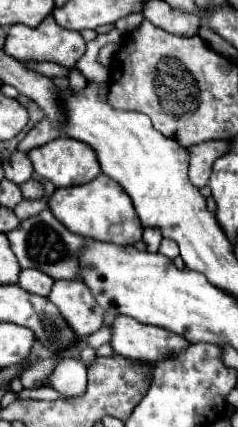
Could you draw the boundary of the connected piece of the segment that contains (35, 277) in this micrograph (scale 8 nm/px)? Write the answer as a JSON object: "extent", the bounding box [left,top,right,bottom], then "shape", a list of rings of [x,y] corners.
{"extent":[19,269,53,297],"shape":[[[27,269],[27,271],[21,271],[19,275],[19,285],[29,291],[29,293],[35,293],[35,295],[43,295],[47,297],[51,287],[53,287],[53,279],[49,275],[43,275],[43,271],[35,271],[35,269]]]}

